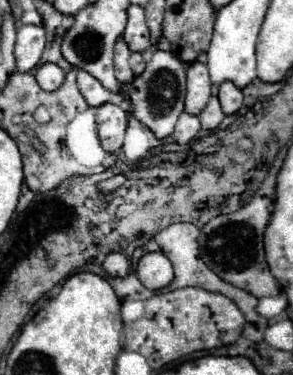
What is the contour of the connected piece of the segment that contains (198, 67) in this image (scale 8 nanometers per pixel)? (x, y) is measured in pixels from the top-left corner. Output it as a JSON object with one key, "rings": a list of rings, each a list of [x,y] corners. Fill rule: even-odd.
{"rings":[[[200,62],[190,64],[188,68],[188,86],[186,86],[186,112],[190,114],[200,114],[204,106],[208,104],[208,98],[212,96],[210,92],[212,82],[208,76],[208,68]]]}

